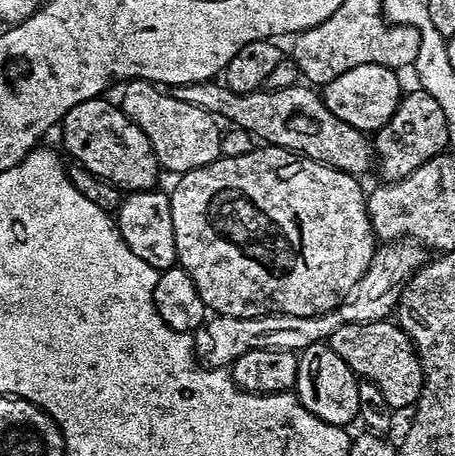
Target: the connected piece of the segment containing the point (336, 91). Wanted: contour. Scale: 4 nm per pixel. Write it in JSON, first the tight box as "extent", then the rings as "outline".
{"extent":[320,64,404,134],"outline":[[[379,64],[352,66],[352,70],[344,70],[340,78],[332,78],[320,92],[324,106],[340,118],[340,122],[348,122],[348,126],[356,126],[356,130],[373,134],[385,126],[388,118],[396,110],[399,100],[404,95],[404,87],[398,81],[399,73],[392,68]]]}

